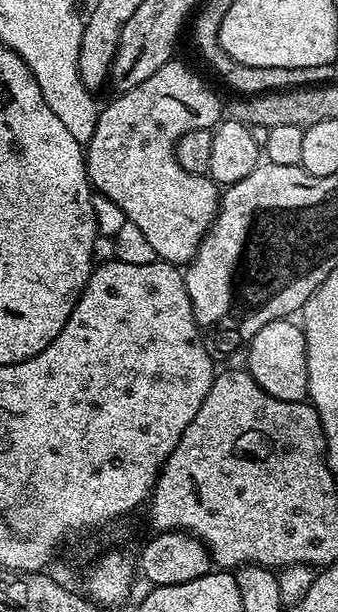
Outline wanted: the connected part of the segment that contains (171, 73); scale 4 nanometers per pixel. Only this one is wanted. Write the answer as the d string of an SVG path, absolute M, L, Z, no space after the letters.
M178 61L161 65L161 69L157 69L153 77L141 81L137 89L116 94L114 98L108 107L100 110L97 129L93 129L93 137L85 145L87 178L98 194L113 201L113 205L125 213L127 221L141 229L162 262L186 265L197 253L207 230L215 221L221 191L207 175L194 175L181 169L175 156L175 146L181 137L185 137L185 133L214 128L224 114L224 104L219 104L210 85L197 72L190 71Z

